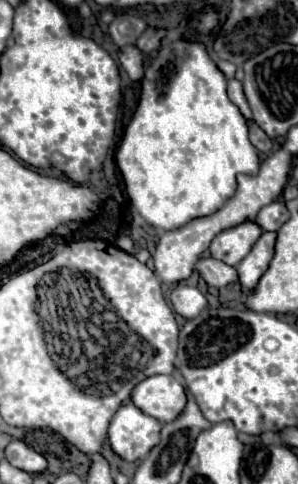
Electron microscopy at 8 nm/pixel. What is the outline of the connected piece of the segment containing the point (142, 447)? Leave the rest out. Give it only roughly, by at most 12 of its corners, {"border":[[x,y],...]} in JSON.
{"border":[[125,403],[107,441],[137,461],[159,443],[161,423]]}

